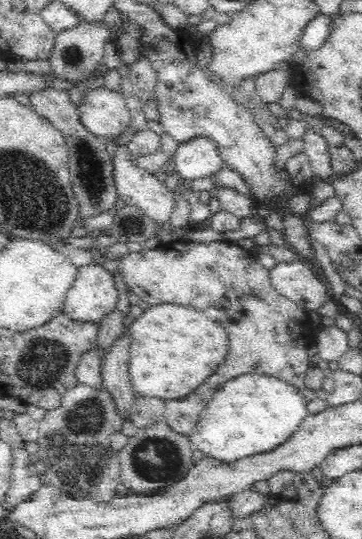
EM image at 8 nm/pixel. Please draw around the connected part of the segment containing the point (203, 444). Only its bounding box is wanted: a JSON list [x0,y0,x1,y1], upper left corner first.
[192,372,310,462]

